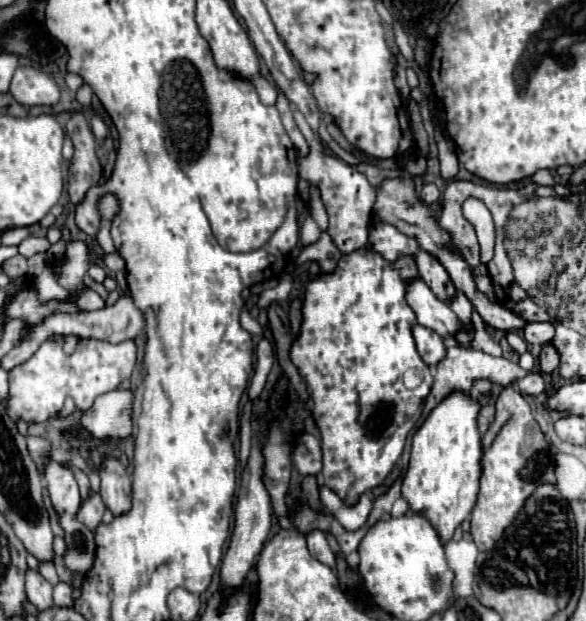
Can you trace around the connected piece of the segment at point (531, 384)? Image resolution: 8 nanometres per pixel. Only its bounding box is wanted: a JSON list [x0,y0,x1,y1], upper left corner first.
[518,372,544,396]

